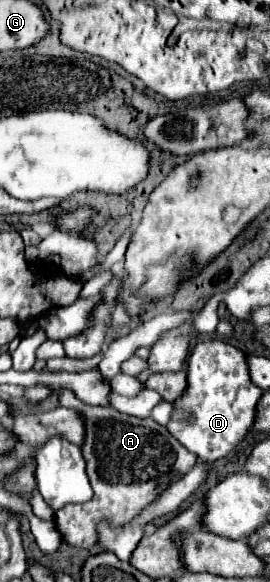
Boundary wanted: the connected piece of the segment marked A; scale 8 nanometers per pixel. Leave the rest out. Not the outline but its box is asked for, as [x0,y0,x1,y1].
[56,389,198,549]

